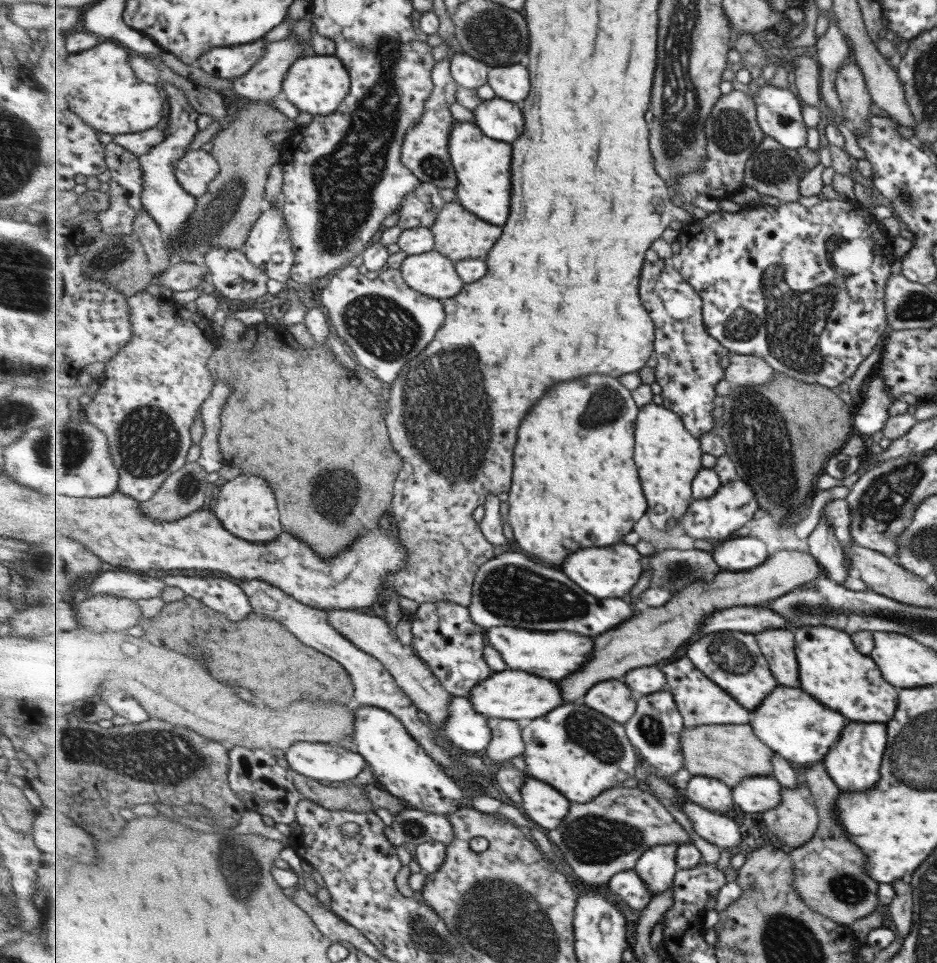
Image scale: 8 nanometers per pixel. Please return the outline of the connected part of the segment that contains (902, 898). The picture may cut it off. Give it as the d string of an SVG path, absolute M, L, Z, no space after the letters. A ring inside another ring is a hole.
M894 880L890 885L894 895L891 902L882 909L885 912L887 924L893 928L895 934L905 938L912 923L912 896L911 884L904 880Z

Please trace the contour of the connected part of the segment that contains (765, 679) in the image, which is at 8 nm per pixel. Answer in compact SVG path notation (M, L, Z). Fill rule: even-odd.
M731 631L707 634L690 644L686 654L697 668L751 712L780 685L753 634Z

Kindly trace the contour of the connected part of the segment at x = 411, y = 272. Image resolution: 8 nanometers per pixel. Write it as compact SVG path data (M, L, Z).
M437 250L419 255L407 255L401 263L400 269L402 270L404 279L408 281L411 288L443 301L459 295L466 285L466 282L457 272L456 263Z

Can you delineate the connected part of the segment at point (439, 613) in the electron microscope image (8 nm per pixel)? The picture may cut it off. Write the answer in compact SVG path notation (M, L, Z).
M449 601L424 603L412 620L412 647L452 695L470 698L474 688L492 676L489 664L483 660L485 630L473 621L469 608Z

